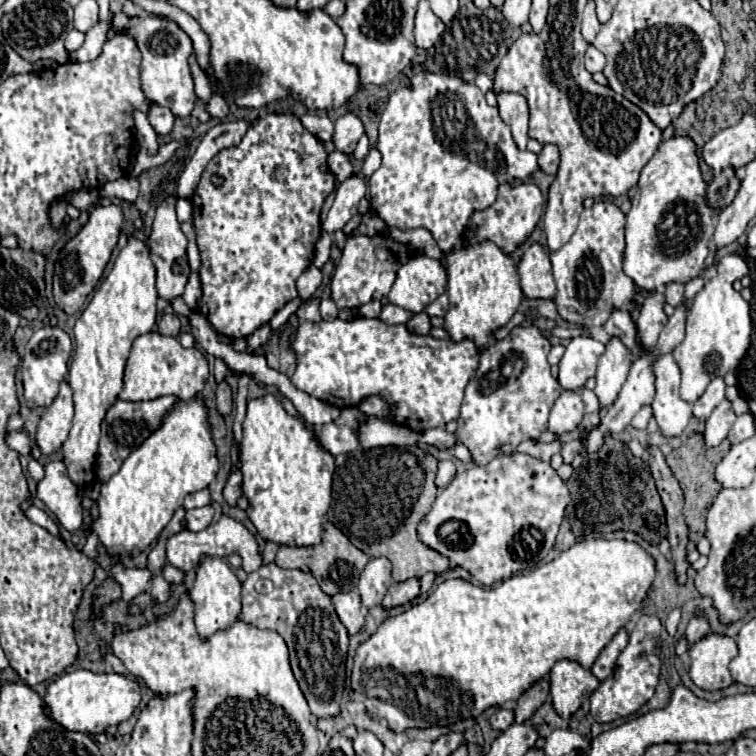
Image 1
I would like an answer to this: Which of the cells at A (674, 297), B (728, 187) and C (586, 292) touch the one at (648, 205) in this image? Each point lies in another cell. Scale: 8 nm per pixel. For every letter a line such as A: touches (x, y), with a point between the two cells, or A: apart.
A: touches (673, 282)
B: touches (707, 202)
C: touches (623, 260)

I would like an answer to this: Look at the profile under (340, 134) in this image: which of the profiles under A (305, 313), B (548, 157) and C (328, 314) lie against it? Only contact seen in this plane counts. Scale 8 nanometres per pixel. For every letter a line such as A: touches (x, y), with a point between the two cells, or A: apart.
A: apart
B: apart
C: apart

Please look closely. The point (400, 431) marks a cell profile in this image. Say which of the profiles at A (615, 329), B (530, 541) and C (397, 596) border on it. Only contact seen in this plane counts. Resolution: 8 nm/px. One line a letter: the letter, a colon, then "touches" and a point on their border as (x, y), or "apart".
A: apart
B: apart
C: apart

